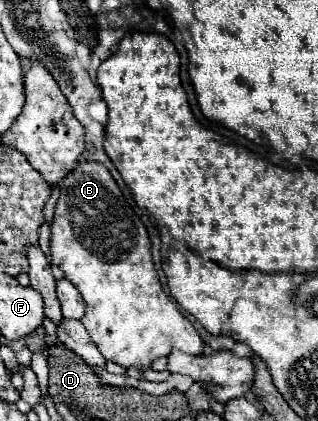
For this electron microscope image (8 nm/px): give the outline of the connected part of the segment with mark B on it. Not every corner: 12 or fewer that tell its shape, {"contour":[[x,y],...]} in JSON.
{"contour":[[110,171],[60,185],[50,257],[100,353],[202,353]]}

